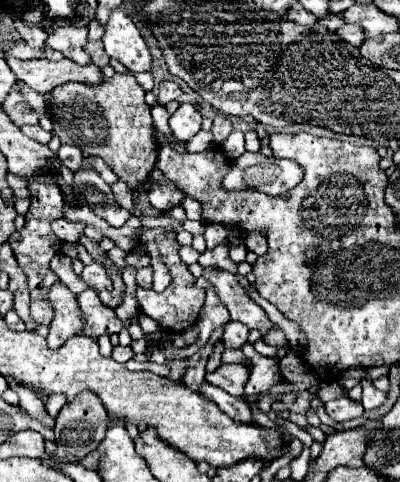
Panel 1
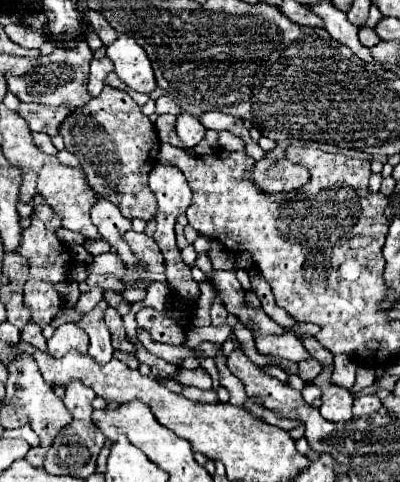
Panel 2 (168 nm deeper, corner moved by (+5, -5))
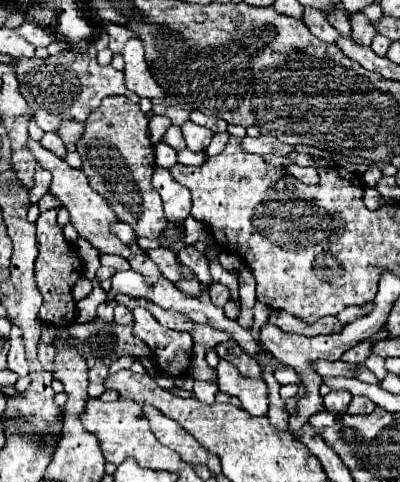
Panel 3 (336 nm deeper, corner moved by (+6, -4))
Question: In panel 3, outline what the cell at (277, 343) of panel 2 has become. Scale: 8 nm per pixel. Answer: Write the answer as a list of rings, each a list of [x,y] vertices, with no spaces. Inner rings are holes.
[[[318,360],[312,364],[312,367],[321,377],[356,377],[355,366],[341,360],[334,362]]]

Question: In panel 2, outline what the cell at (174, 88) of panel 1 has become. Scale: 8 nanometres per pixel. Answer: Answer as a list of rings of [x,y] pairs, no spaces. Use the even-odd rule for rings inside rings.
[[[159,97],[159,99],[157,99],[157,109],[155,109],[155,113],[159,113],[159,115],[163,115],[163,113],[179,115],[181,109],[171,101],[171,97]]]

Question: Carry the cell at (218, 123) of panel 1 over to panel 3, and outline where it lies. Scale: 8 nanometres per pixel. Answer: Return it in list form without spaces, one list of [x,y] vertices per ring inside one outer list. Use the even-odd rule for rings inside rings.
[[[261,135],[260,138],[250,138],[250,136],[242,138],[242,150],[250,152],[250,154],[258,154],[258,156],[266,156],[266,154],[288,156],[294,148],[290,144],[276,140],[274,136]]]

